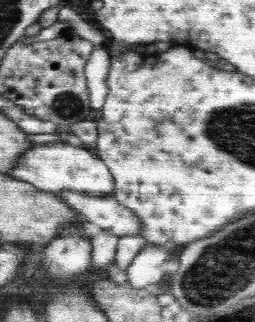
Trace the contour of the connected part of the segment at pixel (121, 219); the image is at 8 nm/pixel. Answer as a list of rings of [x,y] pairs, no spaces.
[[[60,191],[64,202],[76,211],[85,222],[92,222],[114,235],[140,235],[142,221],[112,196],[96,197],[78,191]]]

